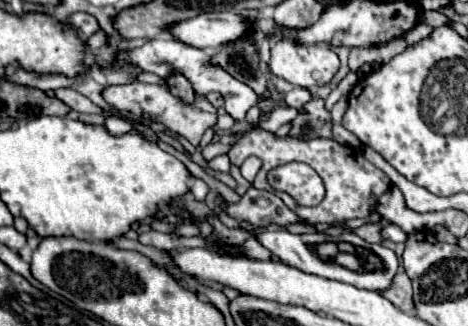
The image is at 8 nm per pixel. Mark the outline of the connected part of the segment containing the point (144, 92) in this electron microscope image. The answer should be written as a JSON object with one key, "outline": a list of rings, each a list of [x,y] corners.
{"outline":[[[135,82],[135,84],[127,84],[127,86],[109,86],[103,90],[103,96],[109,104],[113,104],[115,108],[135,116],[135,118],[147,118],[147,120],[153,120],[153,122],[161,122],[165,124],[167,128],[171,128],[173,132],[185,136],[193,146],[197,146],[197,142],[201,140],[203,132],[211,126],[215,126],[217,122],[217,114],[209,114],[209,112],[203,112],[199,108],[195,108],[193,104],[187,104],[183,102],[181,98],[173,96],[167,88],[161,88],[161,86],[153,86],[153,84],[141,84],[141,82]]]}

